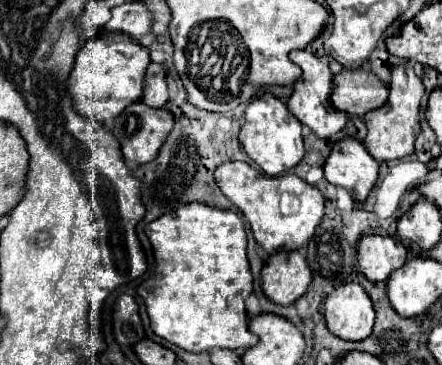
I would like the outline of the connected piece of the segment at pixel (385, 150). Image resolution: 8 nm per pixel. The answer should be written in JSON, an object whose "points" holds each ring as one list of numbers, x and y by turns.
{"points":[[399,65,393,69,393,77,389,83,389,101,363,115,367,125,365,147,377,161,393,161,413,153,415,139,419,135,419,115,421,115,421,99,425,95,425,87,421,77,415,75,413,65]]}

